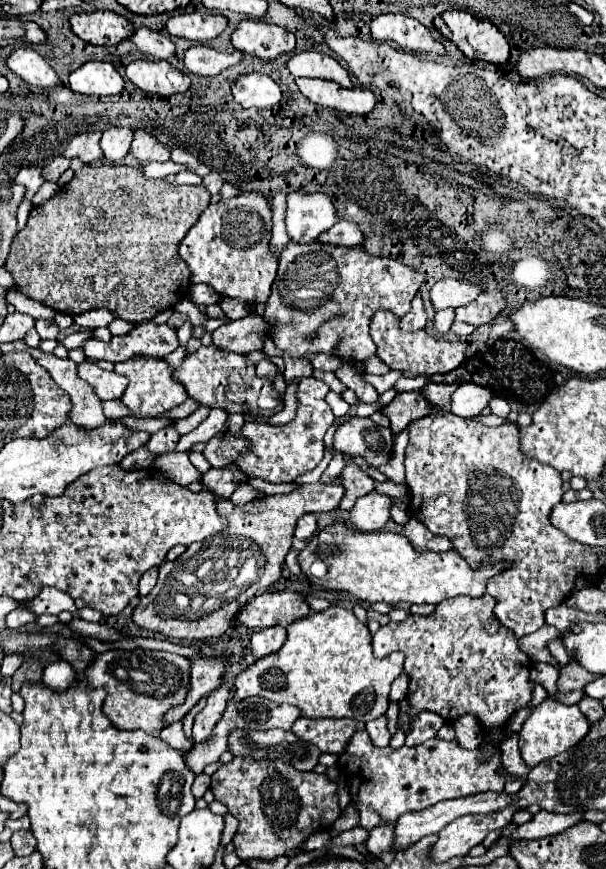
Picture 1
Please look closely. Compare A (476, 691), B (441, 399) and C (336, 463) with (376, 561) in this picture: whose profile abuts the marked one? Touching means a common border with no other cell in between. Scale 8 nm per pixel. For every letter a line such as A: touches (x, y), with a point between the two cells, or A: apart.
A: touches (461, 595)
B: apart
C: apart

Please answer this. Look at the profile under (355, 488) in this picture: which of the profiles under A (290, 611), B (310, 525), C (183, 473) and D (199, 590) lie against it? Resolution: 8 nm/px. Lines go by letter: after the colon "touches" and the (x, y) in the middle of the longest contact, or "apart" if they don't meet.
A: apart
B: apart
C: apart
D: touches (342, 495)

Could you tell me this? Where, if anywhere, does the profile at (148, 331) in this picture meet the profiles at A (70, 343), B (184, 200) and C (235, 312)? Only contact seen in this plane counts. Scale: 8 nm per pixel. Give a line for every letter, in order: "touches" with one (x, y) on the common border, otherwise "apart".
A: touches (86, 340)
B: touches (143, 321)
C: apart

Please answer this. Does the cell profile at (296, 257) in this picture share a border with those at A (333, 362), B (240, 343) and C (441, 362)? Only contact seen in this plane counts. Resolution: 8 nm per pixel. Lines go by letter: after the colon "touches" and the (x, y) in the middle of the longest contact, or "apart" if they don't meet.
A: touches (324, 353)
B: touches (267, 324)
C: touches (370, 325)

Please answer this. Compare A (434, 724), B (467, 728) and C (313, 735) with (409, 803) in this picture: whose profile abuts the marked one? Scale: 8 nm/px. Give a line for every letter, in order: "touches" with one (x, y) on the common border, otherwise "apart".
A: touches (419, 744)
B: touches (464, 746)
C: touches (349, 740)

